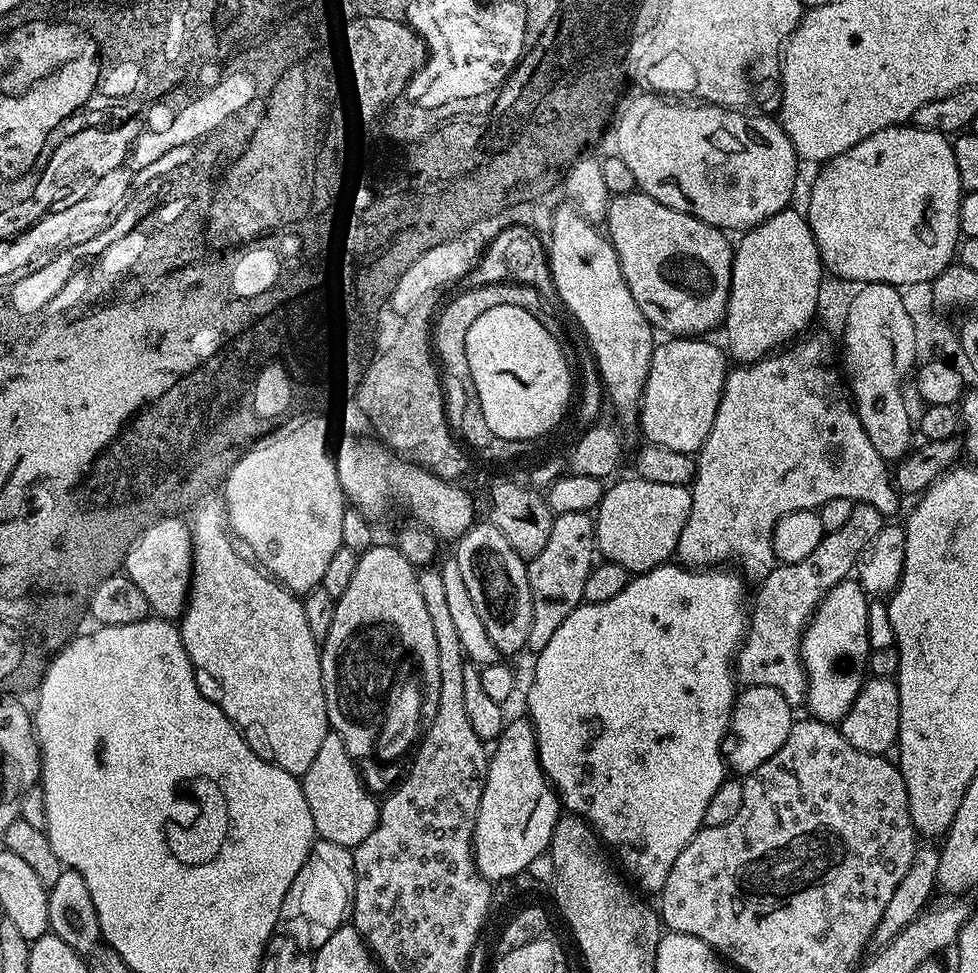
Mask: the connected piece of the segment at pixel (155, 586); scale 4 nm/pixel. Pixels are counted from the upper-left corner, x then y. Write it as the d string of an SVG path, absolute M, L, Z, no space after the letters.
M179 515L165 516L154 522L143 534L132 543L122 565L123 571L146 594L149 609L161 620L179 621L188 603L188 590L192 587L192 530L187 523L180 521Z

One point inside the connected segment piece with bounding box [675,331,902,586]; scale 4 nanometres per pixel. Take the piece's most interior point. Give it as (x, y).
(785, 438)

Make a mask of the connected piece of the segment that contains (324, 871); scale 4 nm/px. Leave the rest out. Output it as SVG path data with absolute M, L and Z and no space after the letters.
M317 838L312 842L312 849L302 870L298 870L298 878L294 878L294 882L290 882L290 890L286 890L280 914L285 921L297 920L298 923L308 927L301 930L299 939L309 949L315 950L351 917L354 897L356 887L352 849Z

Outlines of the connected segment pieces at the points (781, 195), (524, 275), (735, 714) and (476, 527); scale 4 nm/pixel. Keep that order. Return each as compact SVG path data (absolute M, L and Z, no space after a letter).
M644 90L641 93L641 96L629 95L625 103L619 105L618 115L606 132L606 143L608 142L609 146L612 147L609 148L611 155L622 158L622 162L626 162L626 166L630 166L630 170L633 171L636 179L636 188L639 191L645 192L650 198L654 198L674 210L690 214L694 218L698 218L702 222L721 230L729 230L728 228L747 230L753 228L762 222L766 222L766 218L778 214L783 208L787 208L793 203L792 191L796 188L798 157L790 138L784 133L784 128L781 126L779 119L768 114L753 114L748 110L721 108L718 104L707 102L677 102L675 99L665 98L663 95L651 90Z
M510 227L502 230L496 237L488 241L487 247L479 253L478 259L462 284L465 289L486 286L492 283L511 281L513 284L525 284L533 287L541 294L555 293L556 287L552 281L552 267L548 265L548 248L539 240L541 238L529 227Z
M747 685L737 695L736 704L732 707L732 722L730 725L731 735L736 735L736 745L732 749L727 749L726 764L732 768L736 774L747 774L758 770L766 758L774 758L778 750L786 742L786 738L792 732L794 723L794 710L786 702L782 694L774 686L754 686Z
M491 522L480 523L473 523L472 527L459 537L454 555L458 567L462 570L462 579L466 581L466 586L470 590L470 599L473 600L474 607L478 609L478 614L486 626L486 634L490 634L494 646L498 646L502 654L508 654L508 652L518 651L519 648L523 649L528 643L530 618L532 617L528 565L518 554L514 554L514 550L510 550L510 542L502 538L502 530L498 530Z

